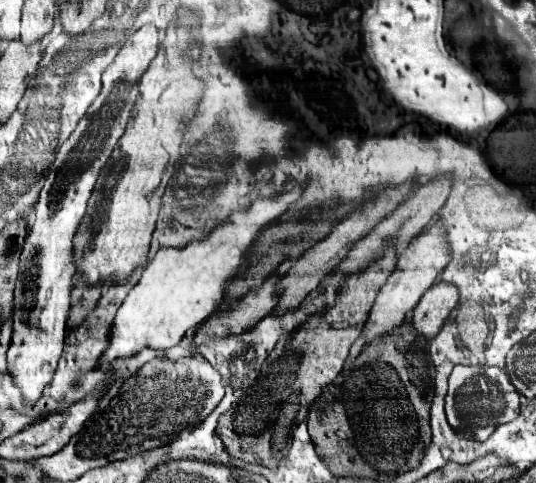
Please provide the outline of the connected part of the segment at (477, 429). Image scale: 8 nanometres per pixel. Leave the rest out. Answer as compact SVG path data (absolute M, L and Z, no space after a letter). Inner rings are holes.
M456 365L448 379L446 417L454 431L470 431L474 441L484 441L498 425L516 419L520 413L520 395L508 375L498 367ZM462 425L462 429L460 429Z

